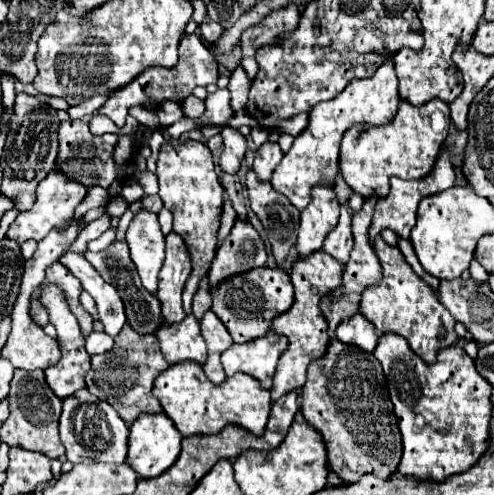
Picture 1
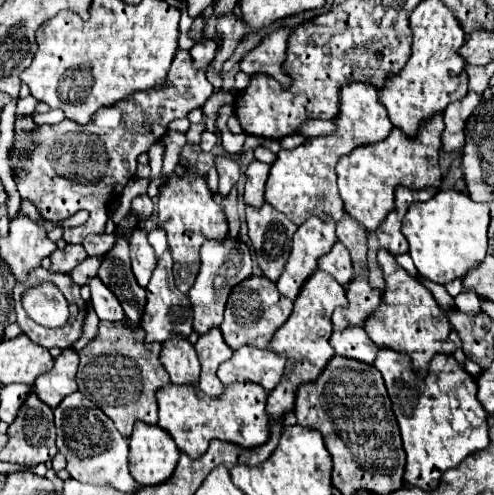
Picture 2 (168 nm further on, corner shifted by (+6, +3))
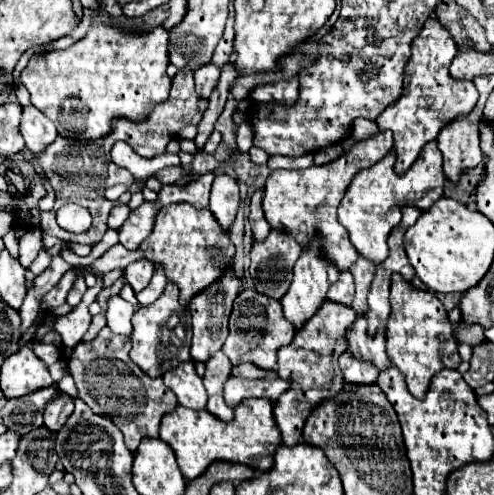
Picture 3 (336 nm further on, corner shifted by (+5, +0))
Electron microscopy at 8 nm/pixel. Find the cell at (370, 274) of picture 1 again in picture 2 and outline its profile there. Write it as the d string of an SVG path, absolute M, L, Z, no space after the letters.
M367 272L355 276L355 280L347 287L349 306L345 310L333 312L335 330L343 330L349 326L363 326L365 320L377 310L381 302L381 294L373 290L367 282Z

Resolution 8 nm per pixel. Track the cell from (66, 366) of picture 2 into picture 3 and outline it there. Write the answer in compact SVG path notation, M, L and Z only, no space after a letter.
M58 393L58 397L54 397L54 401L46 403L46 409L44 409L44 425L50 429L50 431L58 431L64 423L66 423L66 417L74 411L74 399L66 393Z

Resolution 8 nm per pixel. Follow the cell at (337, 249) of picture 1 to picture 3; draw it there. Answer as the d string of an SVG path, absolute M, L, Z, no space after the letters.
M340 271L338 281L330 287L328 299L336 301L336 303L344 303L344 305L352 303L352 299L354 299L354 277L350 271L346 271L346 273Z

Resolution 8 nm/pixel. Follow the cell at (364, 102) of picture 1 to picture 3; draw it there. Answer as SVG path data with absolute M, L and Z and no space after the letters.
M378 131L368 139L356 141L344 155L326 165L312 165L308 169L298 169L298 171L286 171L286 169L272 171L264 187L264 213L268 223L274 229L290 233L302 247L310 243L312 235L320 233L326 239L324 255L332 259L340 271L350 269L350 265L358 257L358 251L350 243L350 237L346 237L346 229L342 229L342 225L338 223L336 209L344 197L350 179L360 169L380 161L390 149L392 149L392 133Z

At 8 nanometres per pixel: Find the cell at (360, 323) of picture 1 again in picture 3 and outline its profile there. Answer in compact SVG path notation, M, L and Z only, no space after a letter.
M350 351L342 353L342 357L338 357L338 363L344 373L344 381L348 381L348 383L370 385L370 383L376 383L376 379L378 379L378 369L374 369L374 365L370 365L370 361L354 359Z

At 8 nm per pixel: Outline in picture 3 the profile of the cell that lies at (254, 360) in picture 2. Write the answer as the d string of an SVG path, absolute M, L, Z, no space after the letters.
M242 363L234 367L226 379L224 399L230 407L236 407L248 397L266 397L270 401L276 401L288 387L290 381L280 379L276 371L266 371L258 369L256 365Z

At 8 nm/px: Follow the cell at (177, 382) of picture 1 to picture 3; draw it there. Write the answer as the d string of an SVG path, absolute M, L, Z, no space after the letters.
M250 399L242 405L236 405L232 421L220 421L206 409L192 411L178 405L174 413L162 417L160 439L174 449L178 467L186 479L200 477L212 461L244 463L258 471L268 471L274 461L274 451L282 443L272 415L272 401L266 399Z

